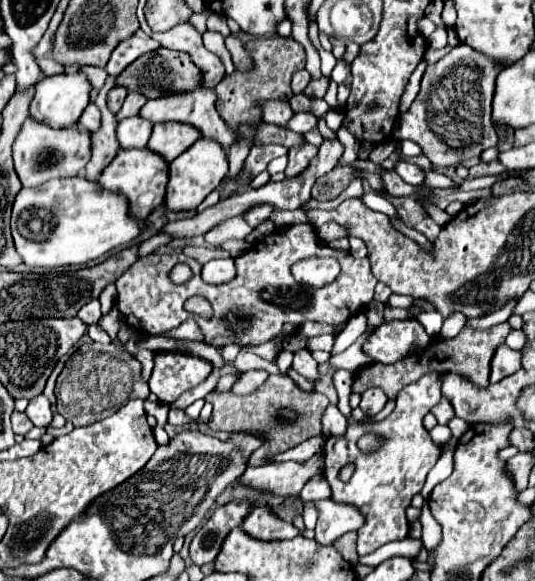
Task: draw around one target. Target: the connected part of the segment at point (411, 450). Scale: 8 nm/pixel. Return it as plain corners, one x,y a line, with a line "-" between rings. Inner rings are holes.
437,373
425,375
419,381
407,385
399,395
397,395
397,407
393,413
377,423
377,425
359,425
357,421
349,419
349,429
343,437
329,437
325,443
325,469
323,475
329,481
331,487
331,497
333,501
355,505
363,517
365,523
357,531
357,553
359,557
365,557
379,549
385,543
391,541
401,541
409,535
409,521
405,517
405,509
411,503
411,497
415,493
421,493
427,473
433,469
437,463
439,455
447,449
451,449
457,441
451,439
443,449
435,445
429,437
429,431
423,427
423,417
441,401
441,377
-
367,433
377,433
381,435
383,443
375,451
361,451
357,447
357,441
367,435
-
355,463
355,473
349,481
349,489
343,489
343,481
339,481
337,473
343,465

